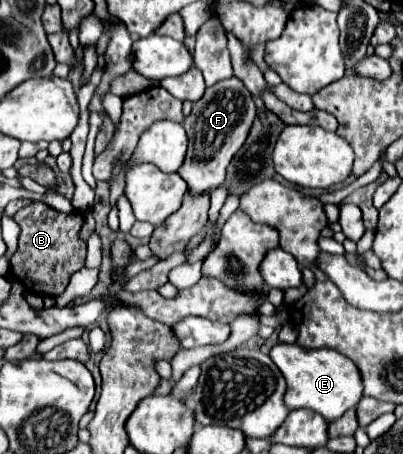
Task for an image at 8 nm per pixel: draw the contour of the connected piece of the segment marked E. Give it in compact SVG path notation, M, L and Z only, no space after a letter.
M277 343L269 357L279 367L287 381L285 407L287 409L313 409L329 423L339 419L349 407L355 407L363 397L361 375L345 355L333 349L303 349L297 343Z

